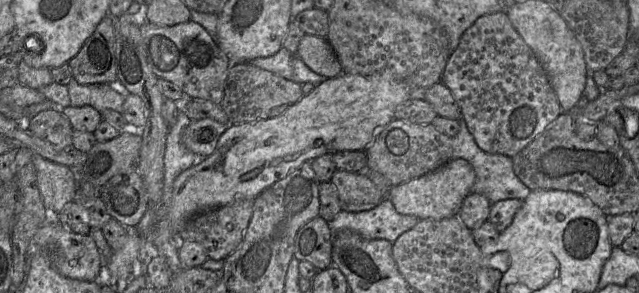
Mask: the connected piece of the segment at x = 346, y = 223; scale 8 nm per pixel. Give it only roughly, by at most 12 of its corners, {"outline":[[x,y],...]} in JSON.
{"outline":[[388,198],[370,210],[342,209],[328,224],[394,243],[419,220]]}

